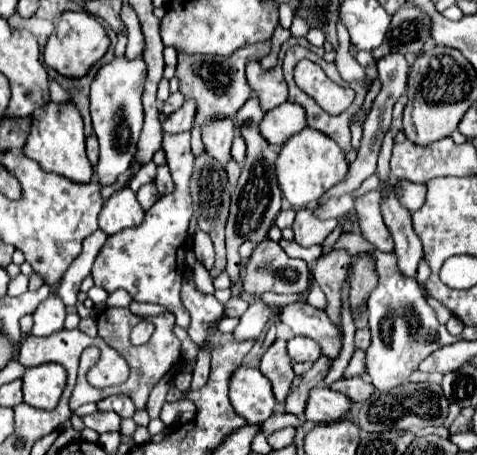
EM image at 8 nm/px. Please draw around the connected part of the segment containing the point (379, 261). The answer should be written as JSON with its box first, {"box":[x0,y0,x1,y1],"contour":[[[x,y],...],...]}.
{"box":[335,233,459,391],"contour":[[[359,233],[343,235],[335,249],[347,249],[351,255],[367,253],[377,271],[377,287],[371,291],[369,303],[369,329],[371,329],[371,345],[367,349],[367,375],[371,383],[379,391],[387,391],[407,381],[407,377],[419,367],[419,363],[431,355],[433,351],[455,343],[459,337],[449,335],[445,325],[437,321],[435,311],[427,305],[425,295],[417,283],[417,279],[405,279],[397,267],[397,259],[393,253],[375,251],[371,243],[367,243]]]}

